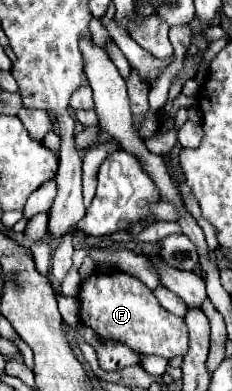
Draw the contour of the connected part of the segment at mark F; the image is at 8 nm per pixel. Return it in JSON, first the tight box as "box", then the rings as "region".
{"box":[80,270,188,360],"region":[[[94,270],[86,280],[80,282],[80,324],[92,328],[100,338],[120,342],[132,348],[136,354],[156,354],[166,360],[184,356],[188,350],[188,328],[182,318],[166,312],[154,292],[146,288],[138,278],[114,270]]]}

